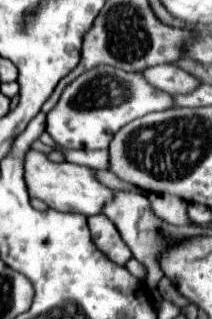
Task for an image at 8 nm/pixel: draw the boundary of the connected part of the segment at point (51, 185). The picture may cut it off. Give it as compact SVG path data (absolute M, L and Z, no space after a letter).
M28 150L26 162L24 162L24 180L28 186L28 194L40 198L42 202L48 204L48 208L54 208L58 212L70 212L70 214L84 214L84 216L94 216L102 214L104 206L112 202L114 190L104 186L98 178L96 172L88 166L72 164L72 162L50 162L46 154Z

